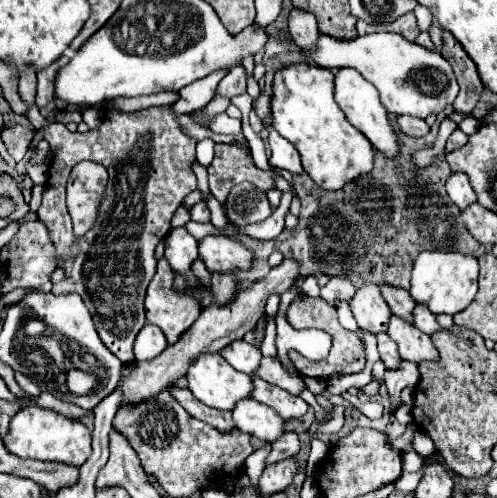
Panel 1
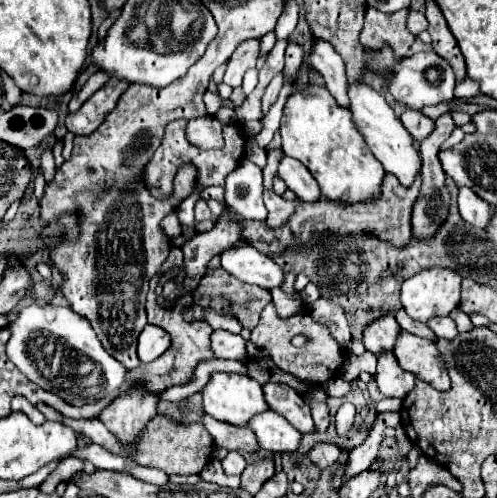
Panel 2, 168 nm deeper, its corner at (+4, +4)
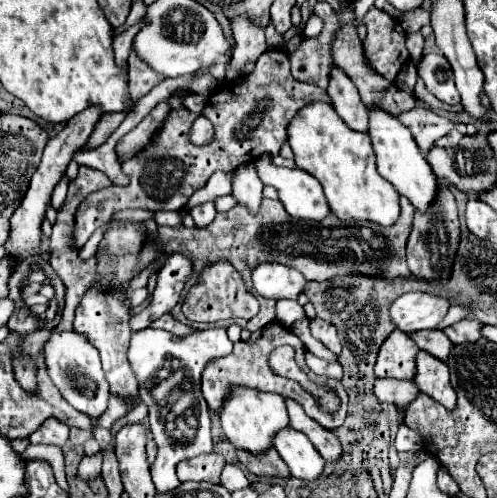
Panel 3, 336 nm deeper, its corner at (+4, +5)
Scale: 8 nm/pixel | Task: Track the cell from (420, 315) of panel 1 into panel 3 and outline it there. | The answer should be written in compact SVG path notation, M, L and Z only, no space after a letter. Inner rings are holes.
M463 319L455 325L449 325L443 329L443 333L457 345L457 343L467 343L467 341L477 341L481 335L479 335L479 329L481 329L481 321L477 319Z

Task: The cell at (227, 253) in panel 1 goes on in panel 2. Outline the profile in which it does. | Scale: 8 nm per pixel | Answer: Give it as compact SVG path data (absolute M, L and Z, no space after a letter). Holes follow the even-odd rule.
M233 246L221 252L221 266L245 284L261 286L265 290L283 286L283 268L249 246Z

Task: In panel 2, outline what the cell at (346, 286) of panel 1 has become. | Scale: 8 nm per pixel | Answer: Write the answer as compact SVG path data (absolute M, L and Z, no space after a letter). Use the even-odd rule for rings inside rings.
M319 298L315 304L309 306L309 316L313 316L315 322L325 324L329 328L331 336L337 340L341 350L349 348L351 332L349 332L349 324L345 320L345 312L341 312L341 308L337 304L333 304L333 300Z

